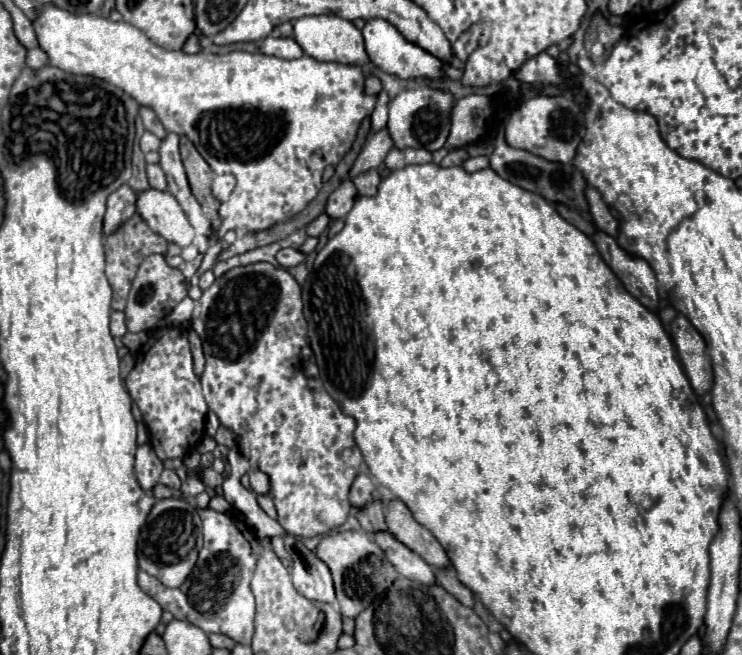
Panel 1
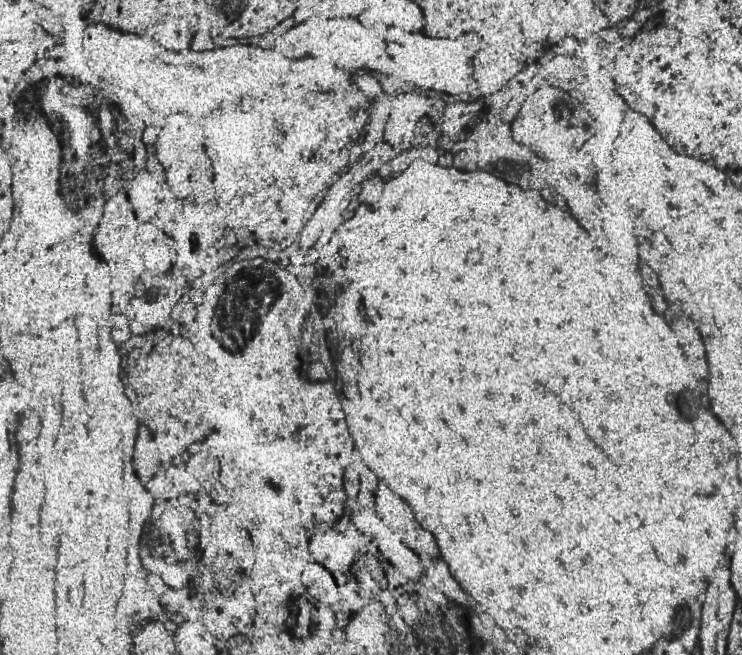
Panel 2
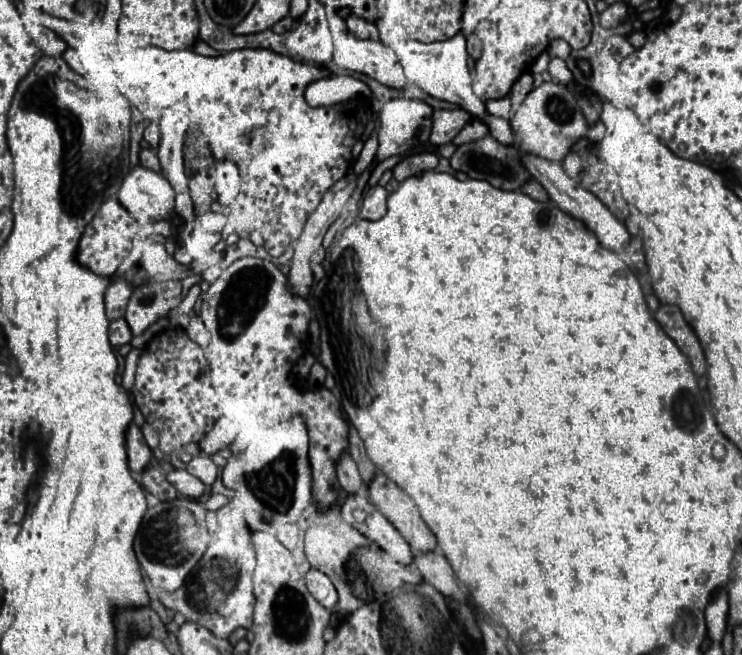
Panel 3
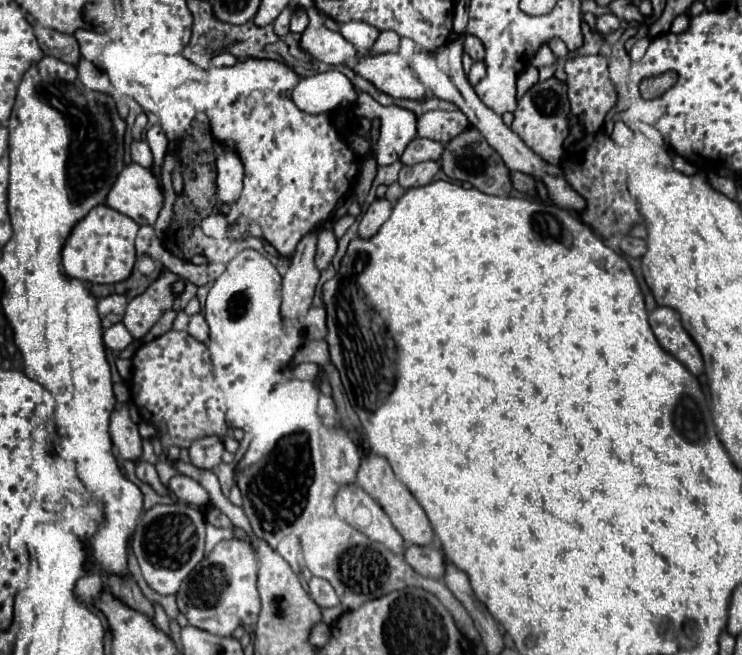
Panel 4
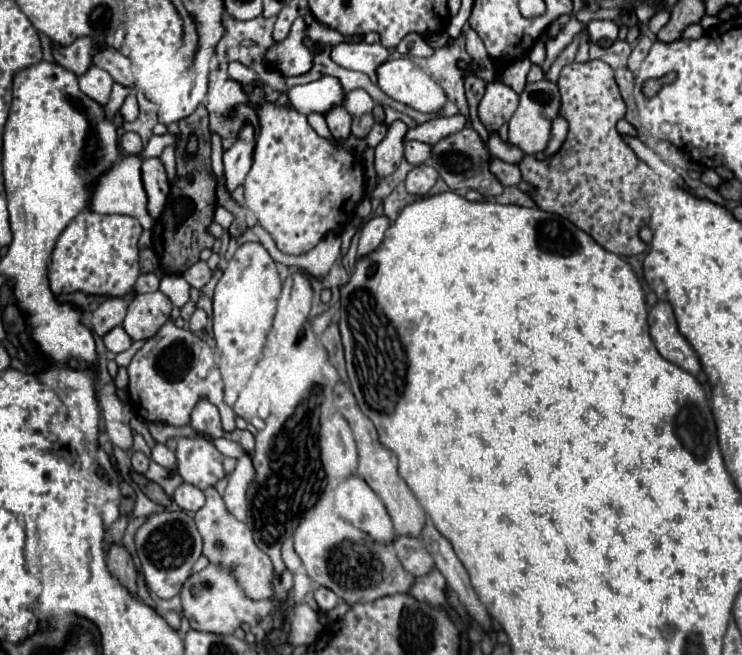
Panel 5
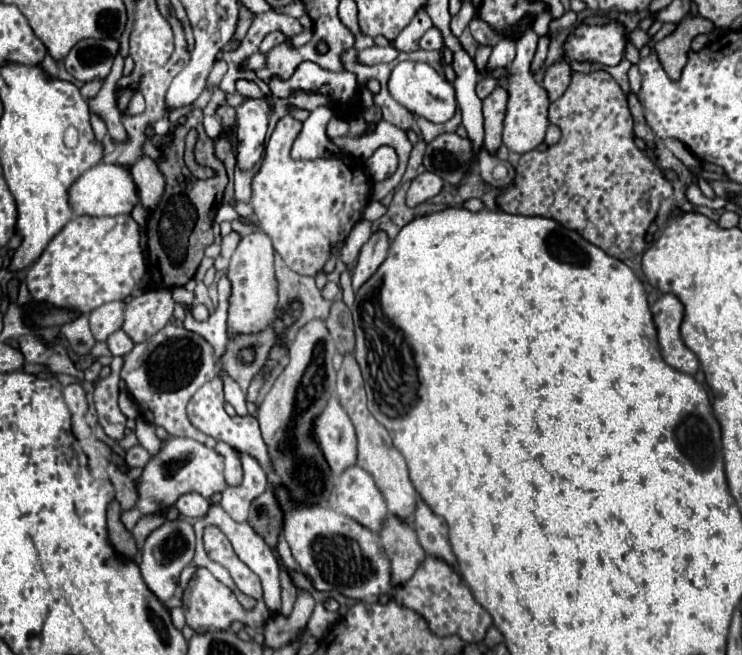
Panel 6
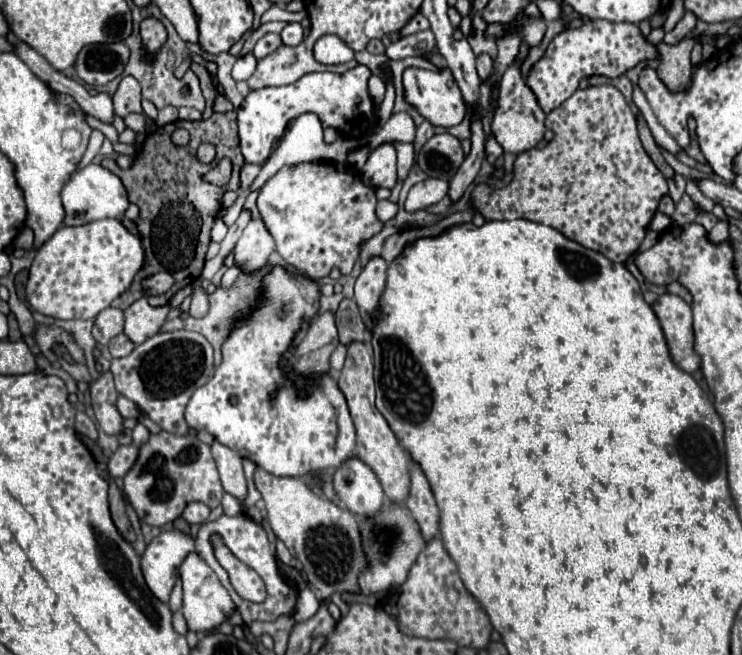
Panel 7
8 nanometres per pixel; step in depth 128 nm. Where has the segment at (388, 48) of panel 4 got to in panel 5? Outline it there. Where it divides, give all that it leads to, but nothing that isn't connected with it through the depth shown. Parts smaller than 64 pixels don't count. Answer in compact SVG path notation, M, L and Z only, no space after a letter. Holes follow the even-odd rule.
M340 42L330 50L330 58L336 64L348 70L360 70L370 78L374 78L376 68L384 60L388 60L388 56L390 50L386 50L382 44L366 44L366 42L356 42L356 44Z

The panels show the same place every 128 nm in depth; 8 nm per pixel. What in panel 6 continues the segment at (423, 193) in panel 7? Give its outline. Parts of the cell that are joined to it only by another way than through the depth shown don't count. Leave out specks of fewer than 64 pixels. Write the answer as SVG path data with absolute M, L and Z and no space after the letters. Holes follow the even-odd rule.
M422 172L422 174L418 174L412 180L410 188L408 188L408 198L406 198L408 206L416 206L416 204L420 204L420 202L436 196L442 190L442 186L444 186L444 182L434 172Z

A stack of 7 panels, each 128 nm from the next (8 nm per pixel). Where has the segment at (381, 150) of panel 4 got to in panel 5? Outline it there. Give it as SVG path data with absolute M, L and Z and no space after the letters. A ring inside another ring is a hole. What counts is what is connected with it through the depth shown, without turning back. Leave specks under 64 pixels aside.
M352 90L346 94L346 100L344 100L344 106L346 110L353 116L361 116L366 112L372 112L372 106L374 106L374 100L370 98L370 94L366 90ZM396 120L388 126L384 140L376 146L376 172L378 176L390 176L404 158L404 136L408 126L402 120Z

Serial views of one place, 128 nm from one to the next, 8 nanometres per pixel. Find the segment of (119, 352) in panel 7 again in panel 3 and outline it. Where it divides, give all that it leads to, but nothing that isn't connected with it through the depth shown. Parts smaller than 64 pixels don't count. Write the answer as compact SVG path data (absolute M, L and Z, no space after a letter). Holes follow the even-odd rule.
M124 318L110 322L110 344L112 346L122 346L122 344L128 344L130 340L132 340L132 332Z

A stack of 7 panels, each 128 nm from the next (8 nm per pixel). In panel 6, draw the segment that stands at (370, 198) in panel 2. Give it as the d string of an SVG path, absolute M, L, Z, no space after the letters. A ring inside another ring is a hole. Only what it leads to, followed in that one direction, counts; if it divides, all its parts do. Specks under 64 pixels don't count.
M378 230L378 232L372 232L368 242L360 248L360 256L358 256L358 262L356 262L356 268L352 274L354 290L358 290L364 284L364 280L368 280L368 276L372 276L372 272L376 272L376 268L386 260L388 244L390 244L390 240L388 240L386 232Z

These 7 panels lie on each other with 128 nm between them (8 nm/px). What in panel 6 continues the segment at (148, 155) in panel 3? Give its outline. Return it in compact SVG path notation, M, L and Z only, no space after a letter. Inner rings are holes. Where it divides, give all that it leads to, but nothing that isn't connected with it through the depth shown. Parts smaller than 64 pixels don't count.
M118 52L116 58L114 58L114 64L112 64L112 72L106 76L102 90L98 92L96 98L88 100L90 110L104 118L104 122L108 126L108 134L116 142L128 142L128 134L126 134L126 130L124 130L124 126L120 122L120 116L122 114L120 114L118 106L116 106L116 96L114 96L116 82L122 78L122 70L124 70L124 58Z

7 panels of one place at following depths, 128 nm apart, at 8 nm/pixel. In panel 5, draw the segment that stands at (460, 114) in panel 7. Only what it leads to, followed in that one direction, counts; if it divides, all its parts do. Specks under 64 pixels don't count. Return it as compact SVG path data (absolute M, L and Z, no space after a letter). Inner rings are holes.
M401 54L400 58L394 58L394 60L386 60L378 66L376 74L378 74L378 86L380 90L390 96L392 100L398 100L406 106L412 106L416 108L418 112L438 112L442 110L442 106L446 104L446 94L442 90L439 82L430 76L426 72L426 64L424 64L426 58L418 58L418 56L404 56Z

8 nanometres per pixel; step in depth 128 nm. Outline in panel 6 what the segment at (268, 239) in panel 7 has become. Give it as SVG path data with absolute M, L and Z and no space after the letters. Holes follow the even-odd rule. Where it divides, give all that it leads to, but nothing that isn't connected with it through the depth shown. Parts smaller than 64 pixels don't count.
M262 230L244 236L230 260L226 278L232 284L228 298L228 338L256 334L270 326L278 308L278 284L274 278L274 248Z

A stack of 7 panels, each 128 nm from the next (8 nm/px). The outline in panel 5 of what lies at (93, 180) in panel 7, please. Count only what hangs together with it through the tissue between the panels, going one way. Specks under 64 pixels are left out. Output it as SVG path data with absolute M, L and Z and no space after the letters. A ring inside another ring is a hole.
M126 156L122 160L118 160L96 184L94 194L92 194L92 202L90 202L90 210L98 212L98 214L124 214L124 216L132 216L136 218L142 228L152 228L154 226L154 218L148 212L148 196L142 184L142 172L140 172L140 158L138 156Z

